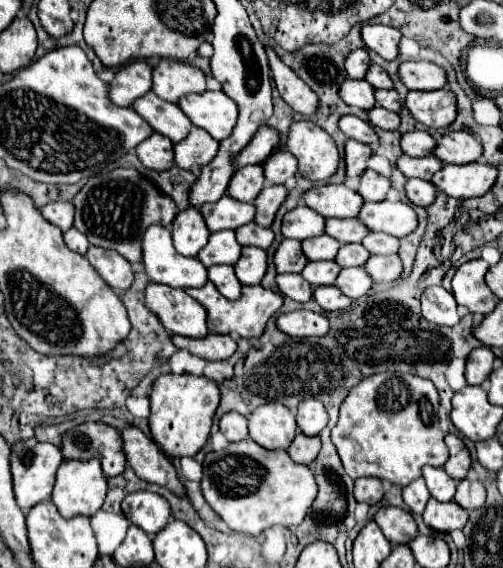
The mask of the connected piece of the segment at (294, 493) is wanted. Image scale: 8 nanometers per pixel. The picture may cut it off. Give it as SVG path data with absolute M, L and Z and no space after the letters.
M245 438L205 456L201 492L231 530L257 536L269 526L301 524L317 496L317 484L313 472L295 464L285 450L267 452L251 438Z

